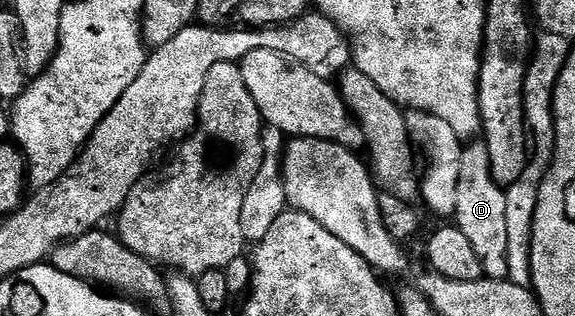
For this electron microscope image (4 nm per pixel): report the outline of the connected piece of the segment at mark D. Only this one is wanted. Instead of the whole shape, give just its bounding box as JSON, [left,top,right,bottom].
[452,144,509,278]

